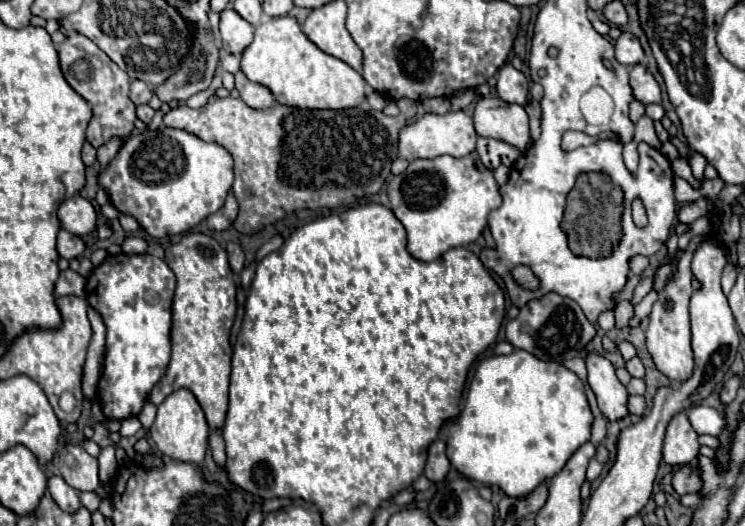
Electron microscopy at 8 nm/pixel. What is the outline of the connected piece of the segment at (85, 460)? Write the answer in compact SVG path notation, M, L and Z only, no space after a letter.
M67 443L59 451L59 469L63 479L77 491L95 491L99 481L99 463L83 447Z

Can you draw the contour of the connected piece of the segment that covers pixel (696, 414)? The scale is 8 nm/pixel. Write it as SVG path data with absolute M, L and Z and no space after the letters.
M695 405L687 411L687 417L693 425L693 429L701 435L701 433L707 433L707 435L719 435L725 427L725 419L723 415L713 409L713 407L705 407L705 405Z

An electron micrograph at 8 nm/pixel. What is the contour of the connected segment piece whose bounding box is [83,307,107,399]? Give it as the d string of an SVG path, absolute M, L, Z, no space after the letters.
M89 307L89 321L93 327L93 339L87 351L87 361L85 361L85 369L83 369L83 393L87 399L93 399L95 389L97 389L97 381L101 377L101 369L103 369L103 357L105 357L105 323L101 319L101 315Z

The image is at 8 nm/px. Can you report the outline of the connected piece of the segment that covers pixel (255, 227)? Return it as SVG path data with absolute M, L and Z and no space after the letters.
M217 97L201 109L189 109L187 105L183 105L167 113L163 121L167 127L183 129L203 141L215 141L231 153L235 161L233 195L239 203L239 215L233 221L233 227L243 235L261 231L299 209L335 209L359 203L375 195L383 187L385 179L391 173L391 163L399 155L399 129L405 125L403 115L387 117L385 113L367 109L363 105L341 111L303 111L297 107L273 105L271 109L257 111L245 105L241 99Z

